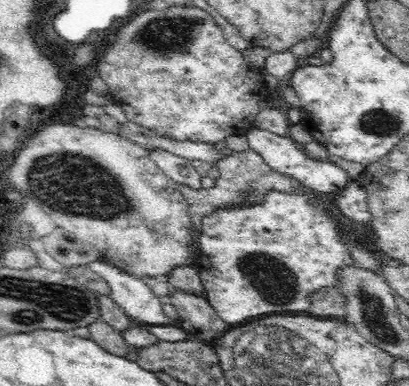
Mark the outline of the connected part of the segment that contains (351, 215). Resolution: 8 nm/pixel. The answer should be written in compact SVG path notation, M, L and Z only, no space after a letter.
M356 179L340 192L339 202L342 214L350 222L370 227L371 214L370 210L367 210L367 194Z

